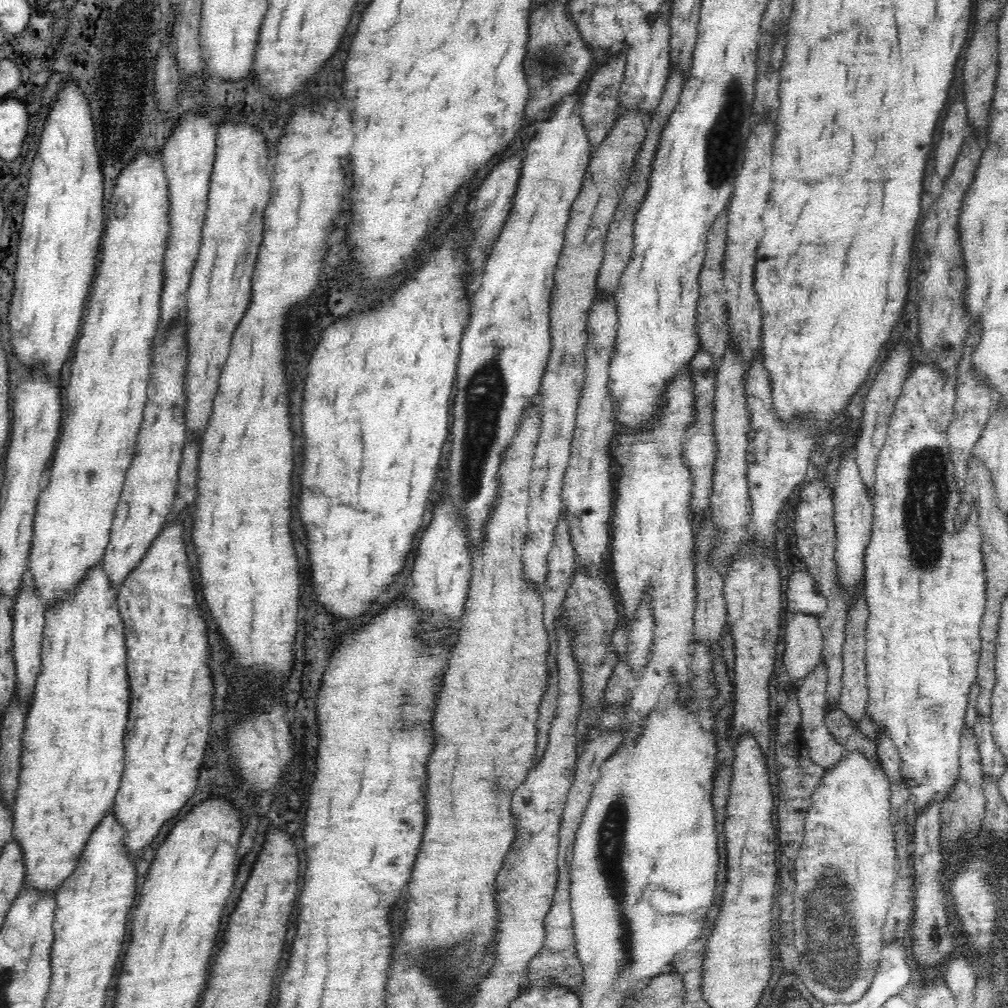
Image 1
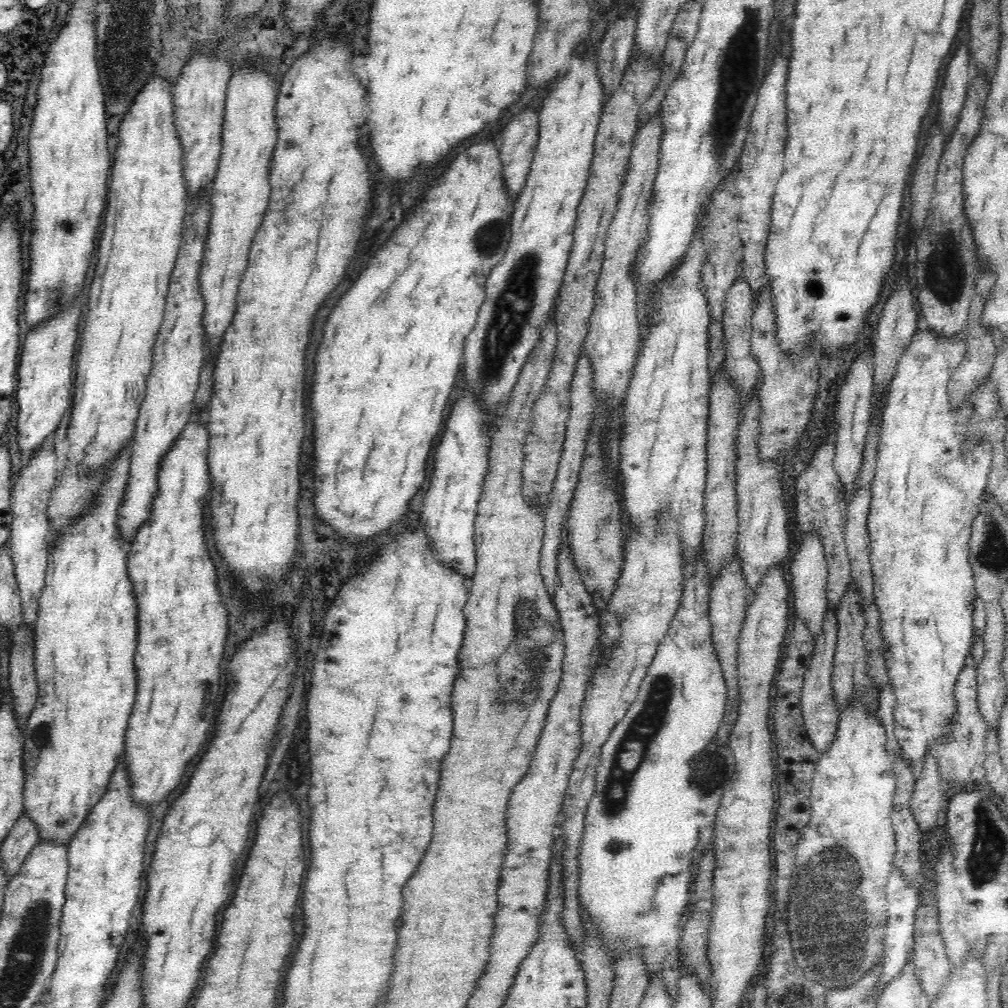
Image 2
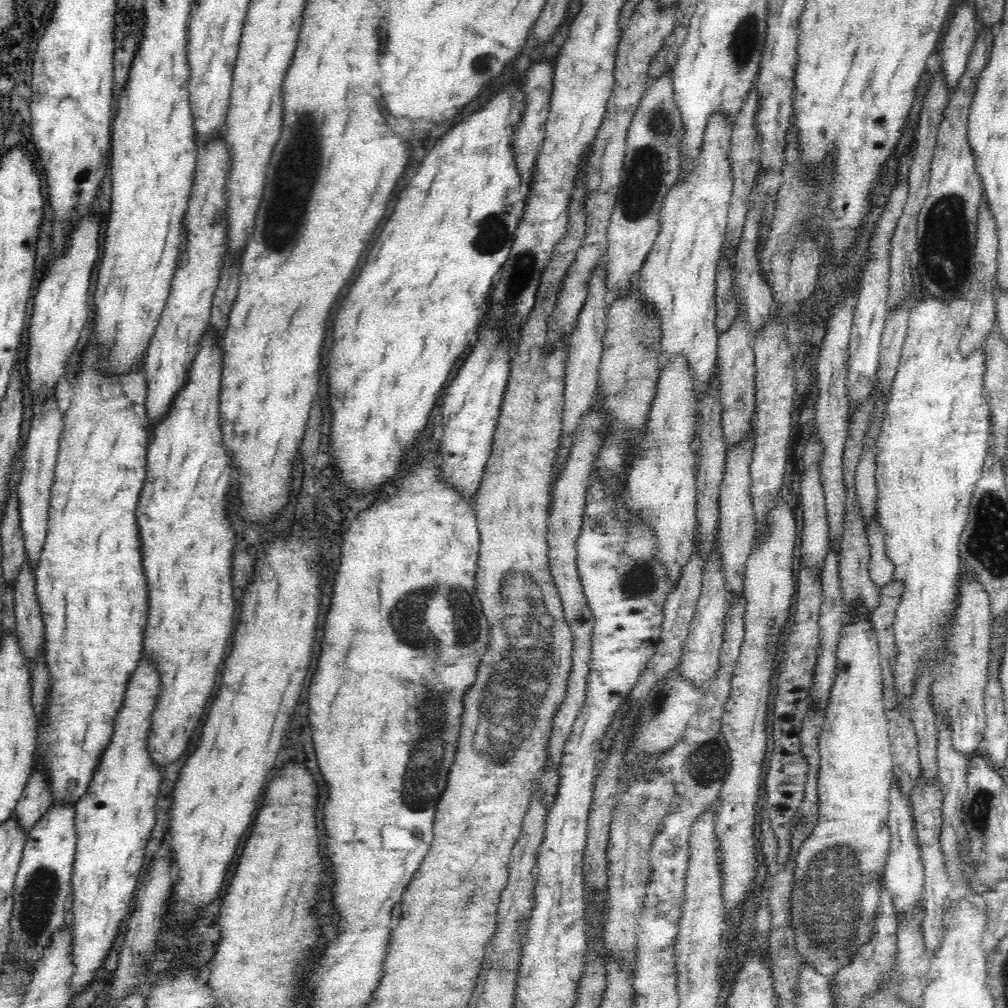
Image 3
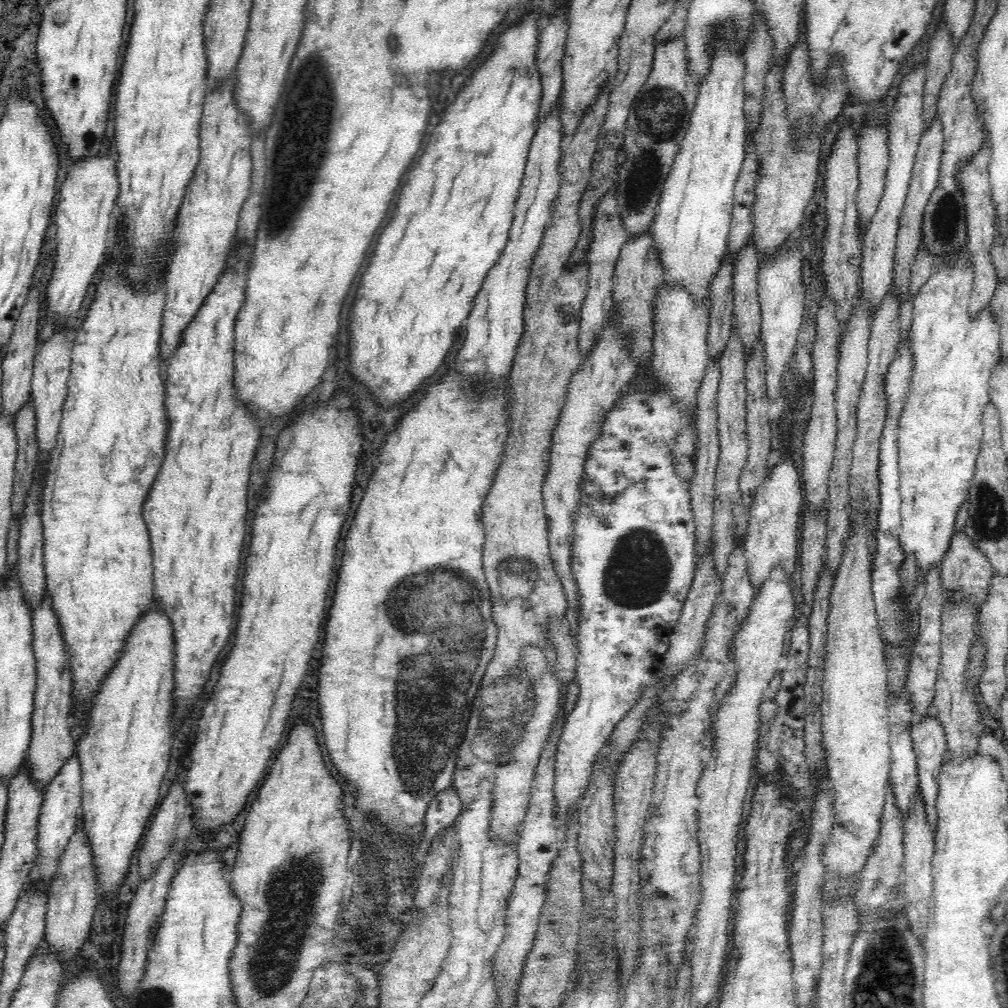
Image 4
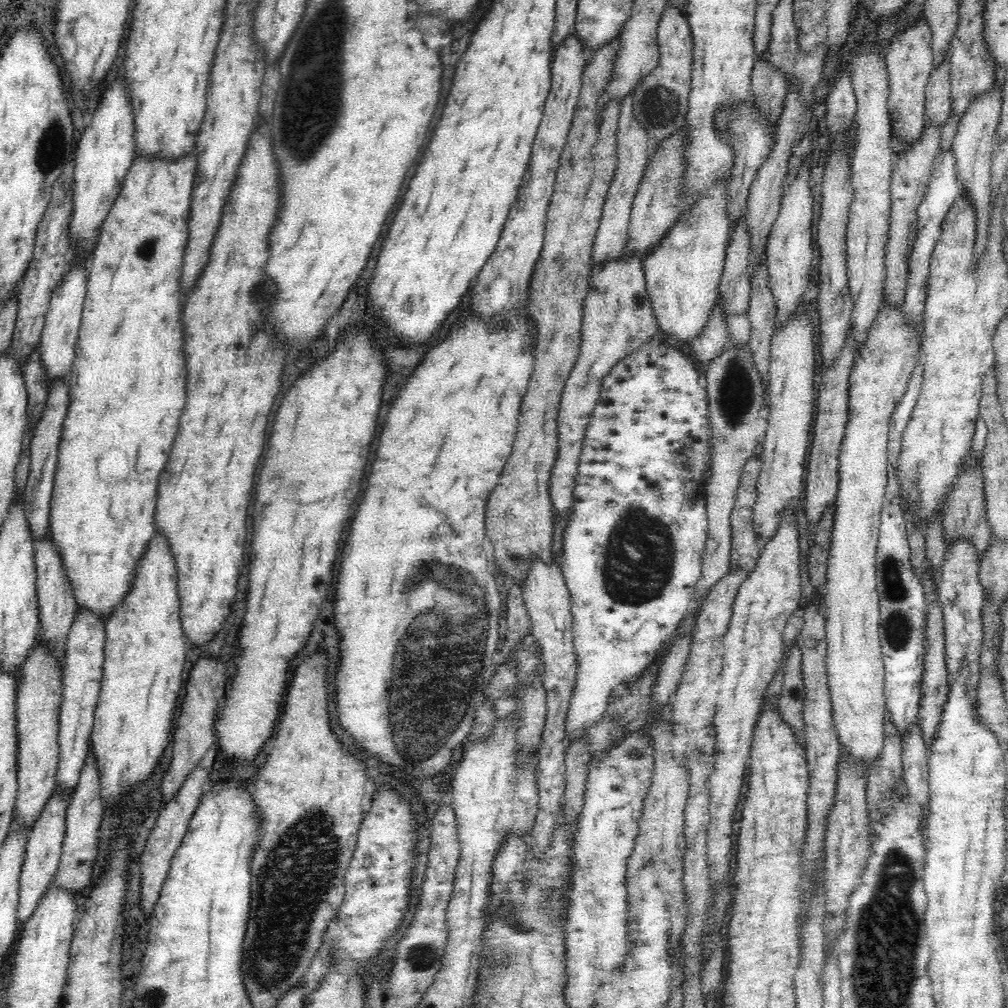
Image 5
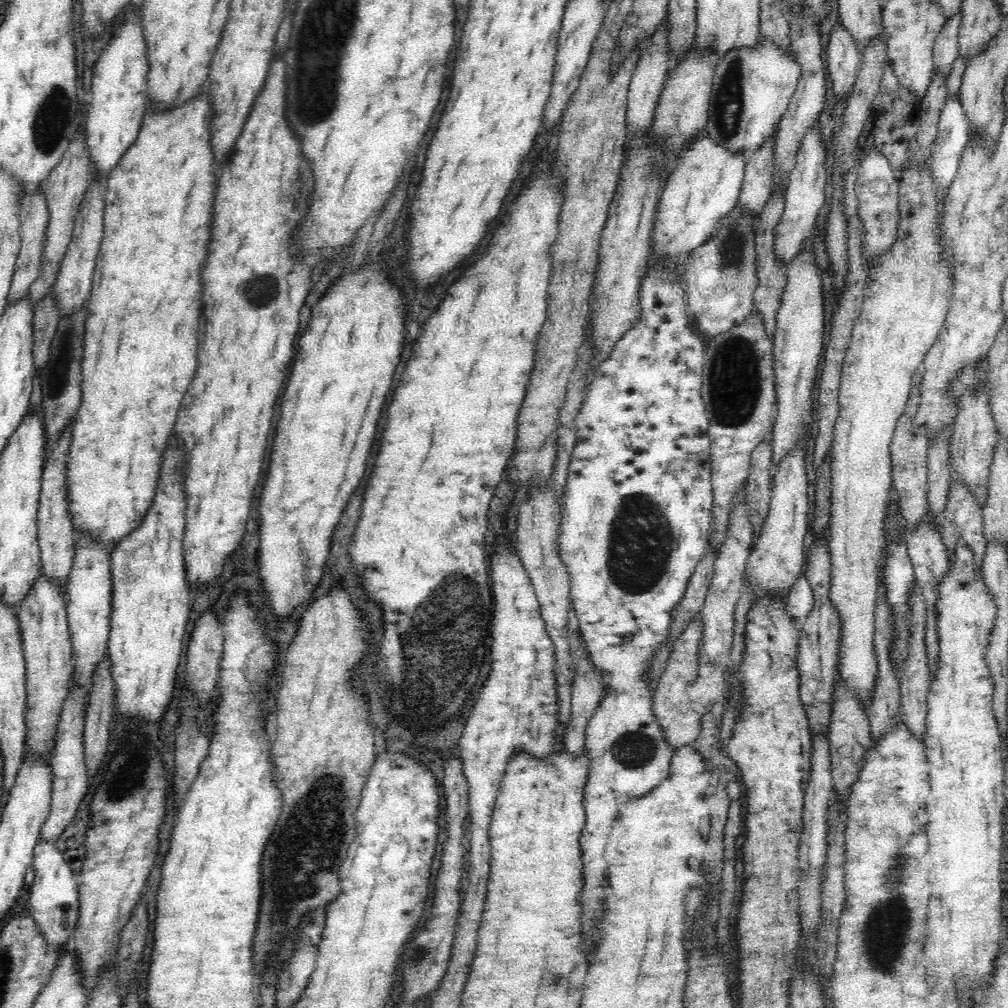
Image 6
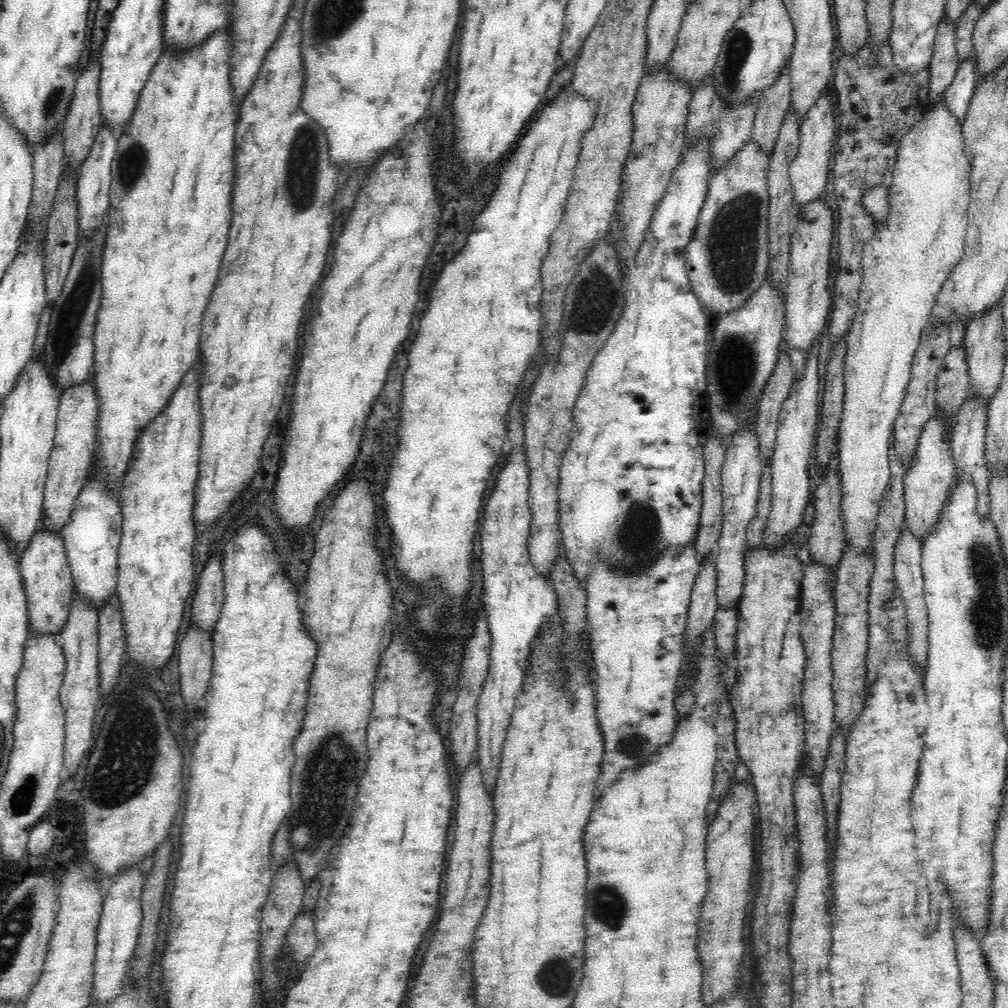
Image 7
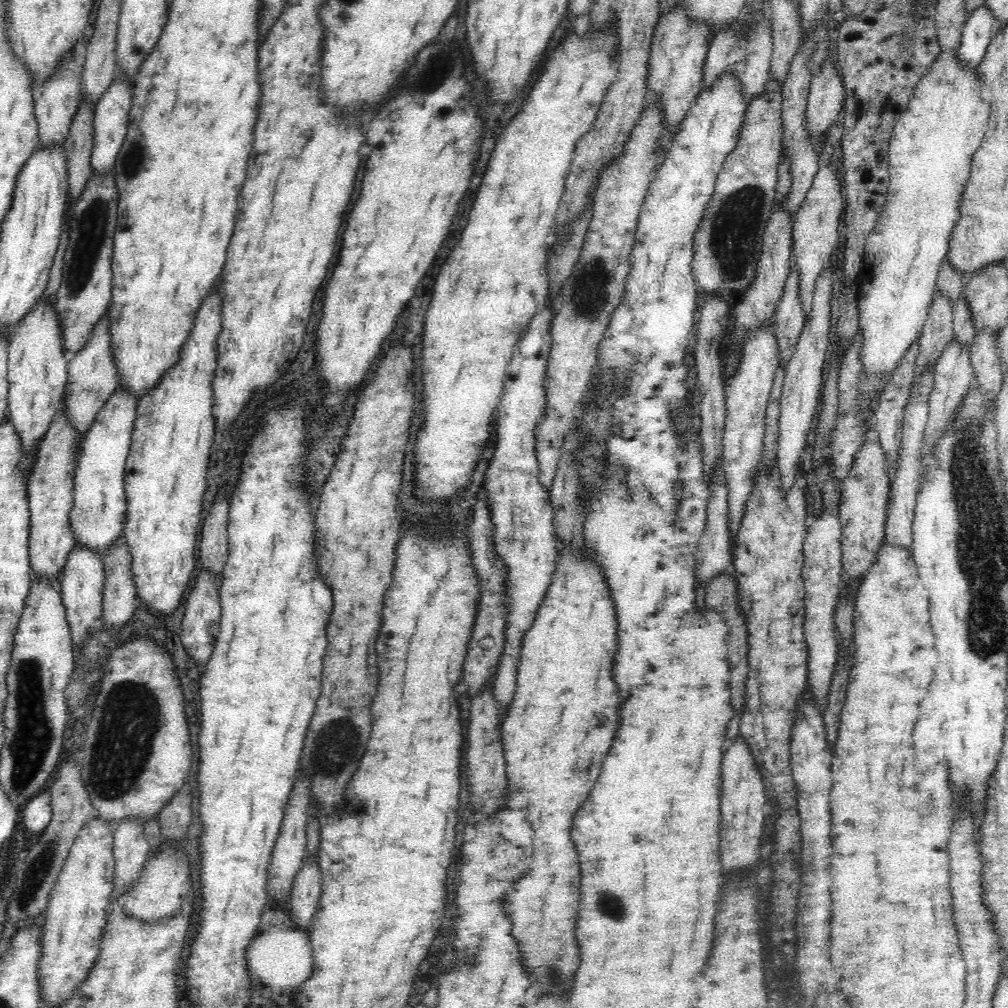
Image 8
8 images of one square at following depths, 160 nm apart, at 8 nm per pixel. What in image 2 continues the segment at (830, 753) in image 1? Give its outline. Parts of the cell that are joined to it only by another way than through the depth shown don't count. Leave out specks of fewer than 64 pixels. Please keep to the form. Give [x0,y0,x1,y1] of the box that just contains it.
[800,606,839,753]

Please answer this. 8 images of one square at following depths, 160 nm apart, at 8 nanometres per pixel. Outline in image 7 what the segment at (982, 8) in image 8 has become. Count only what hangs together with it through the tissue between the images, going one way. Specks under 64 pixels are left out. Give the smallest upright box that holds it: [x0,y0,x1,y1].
[943,51,976,123]

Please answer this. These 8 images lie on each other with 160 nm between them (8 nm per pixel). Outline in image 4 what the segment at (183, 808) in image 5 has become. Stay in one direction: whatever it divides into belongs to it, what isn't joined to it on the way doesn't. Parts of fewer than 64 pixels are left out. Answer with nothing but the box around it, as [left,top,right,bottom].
[118,840,184,998]

